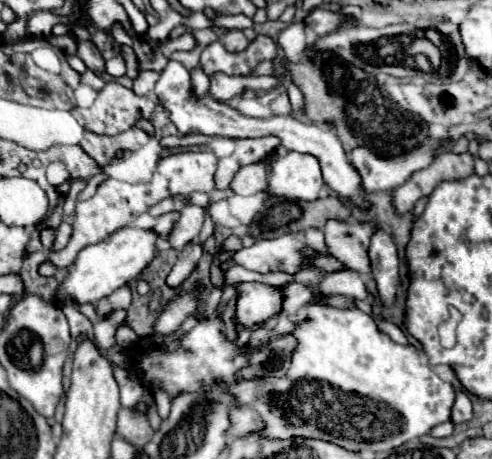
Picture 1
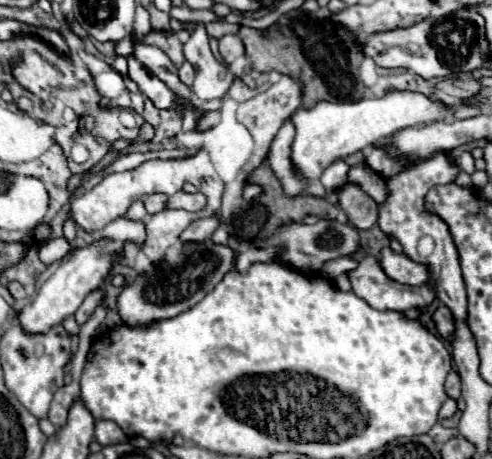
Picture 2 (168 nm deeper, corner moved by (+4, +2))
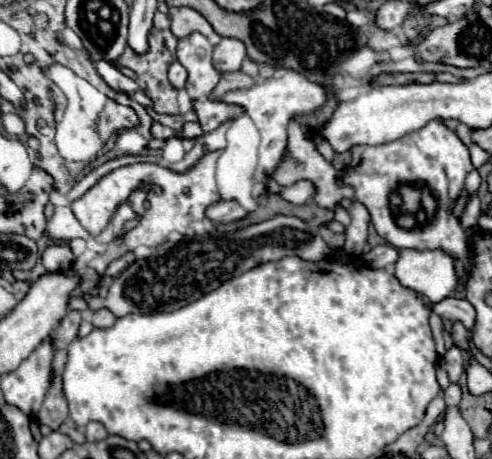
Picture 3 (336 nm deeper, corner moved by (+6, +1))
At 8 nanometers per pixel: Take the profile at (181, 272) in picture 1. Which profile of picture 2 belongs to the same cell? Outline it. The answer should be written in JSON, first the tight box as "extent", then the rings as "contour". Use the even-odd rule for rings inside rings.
{"extent":[180,218,218,242],"contour":[[[204,218],[204,220],[196,220],[196,224],[190,224],[182,234],[180,240],[182,242],[208,242],[214,234],[214,230],[218,228],[218,218]]]}

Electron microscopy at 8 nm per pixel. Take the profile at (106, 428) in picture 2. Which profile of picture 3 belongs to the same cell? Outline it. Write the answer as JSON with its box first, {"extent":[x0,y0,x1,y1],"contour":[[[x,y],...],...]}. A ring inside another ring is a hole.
{"extent":[84,421,108,441],"contour":[[[92,421],[92,423],[86,425],[84,435],[86,435],[86,441],[102,441],[102,439],[108,437],[104,425],[102,423],[96,423],[96,421]]]}

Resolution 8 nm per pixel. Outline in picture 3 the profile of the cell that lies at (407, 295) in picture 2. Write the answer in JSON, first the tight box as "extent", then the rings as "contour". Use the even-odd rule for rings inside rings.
{"extent":[432,297,476,335],"contour":[[[446,297],[446,301],[432,305],[432,311],[442,319],[460,321],[466,327],[468,335],[472,335],[476,325],[476,309],[464,297]]]}

